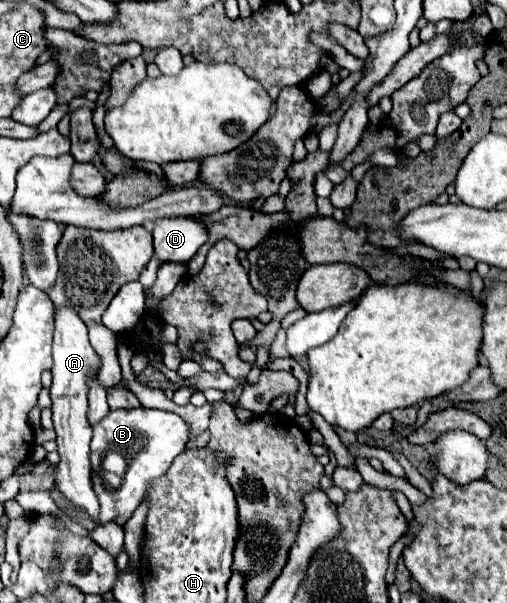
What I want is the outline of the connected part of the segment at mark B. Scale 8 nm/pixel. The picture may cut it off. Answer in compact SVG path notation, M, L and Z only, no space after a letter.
M146 407L110 411L108 417L104 417L104 421L96 425L92 445L90 445L92 487L100 501L98 519L92 519L84 509L74 505L72 501L68 501L66 507L58 505L58 509L88 531L108 521L123 527L123 515L128 515L128 519L132 517L134 509L144 499L150 483L162 477L172 465L174 457L180 455L180 451L184 451L188 435L190 431L188 431L186 421L180 415L170 413L170 411L146 409Z

